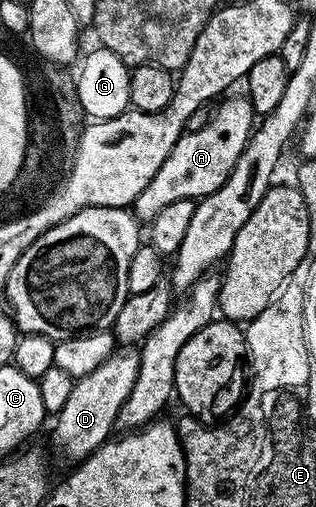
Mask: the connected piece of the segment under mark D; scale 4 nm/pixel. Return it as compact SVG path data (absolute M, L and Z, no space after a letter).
M125 348L122 352L114 352L110 358L103 360L95 372L87 372L87 376L76 379L71 388L71 396L67 404L55 415L57 422L53 426L53 442L57 450L69 461L76 464L83 461L88 454L95 453L114 433L119 408L123 408L123 400L131 396L131 388L135 388L135 376L139 372L139 353L136 349Z

